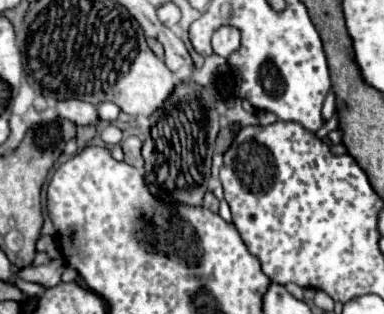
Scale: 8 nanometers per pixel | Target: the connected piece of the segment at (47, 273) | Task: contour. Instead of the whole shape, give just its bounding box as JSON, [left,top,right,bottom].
[19,257,65,289]

